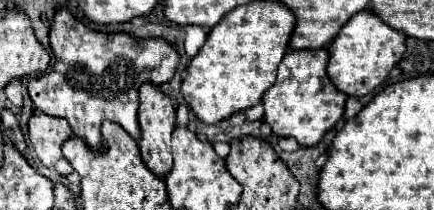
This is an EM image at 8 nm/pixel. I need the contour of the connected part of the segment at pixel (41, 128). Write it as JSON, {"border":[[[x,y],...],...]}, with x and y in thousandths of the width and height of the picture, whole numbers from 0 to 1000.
{"border":[[[81,533],[67,562],[67,648],[85,752],[108,800],[127,800],[150,838],[164,829],[164,781],[141,733],[141,686],[164,657],[164,638],[164,600],[150,562],[122,562],[99,533]]]}

